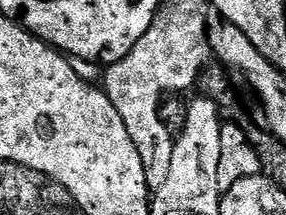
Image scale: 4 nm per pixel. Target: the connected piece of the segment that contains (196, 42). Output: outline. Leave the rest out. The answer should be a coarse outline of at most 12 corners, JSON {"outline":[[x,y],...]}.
{"outline":[[202,26],[149,30],[105,67],[106,94],[155,159],[176,141],[158,94],[212,62]]}

